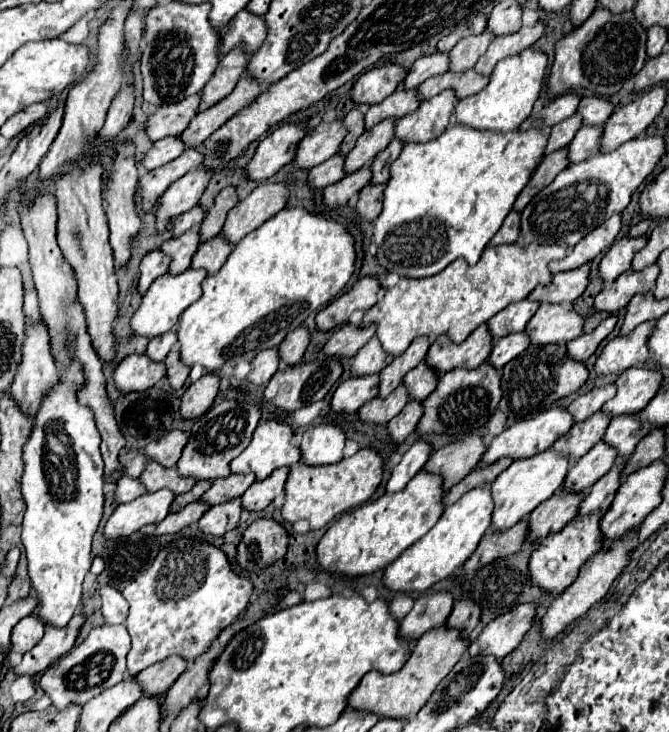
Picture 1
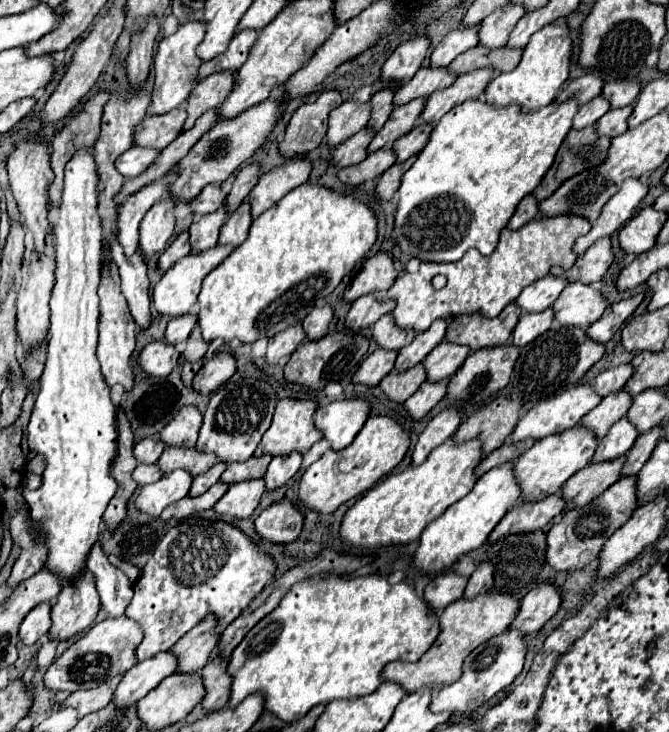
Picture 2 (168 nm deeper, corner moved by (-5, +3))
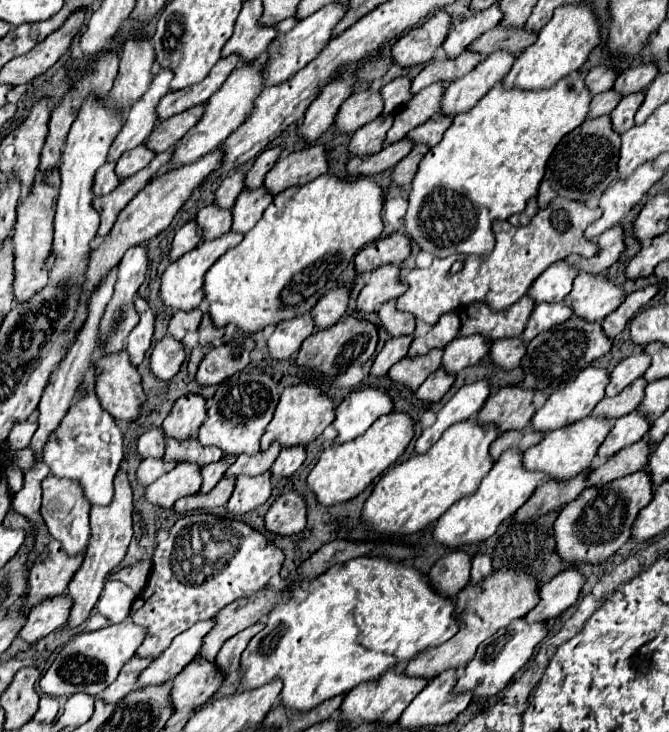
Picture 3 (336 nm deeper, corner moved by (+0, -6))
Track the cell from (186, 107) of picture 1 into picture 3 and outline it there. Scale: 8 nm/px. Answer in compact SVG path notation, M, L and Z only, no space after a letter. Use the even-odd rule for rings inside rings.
M143 142L143 144L139 144L137 148L127 150L125 154L121 154L121 158L117 160L117 168L115 168L115 170L119 172L121 178L129 178L131 174L135 174L135 172L139 172L141 168L145 168L153 158L155 158L155 152L149 150L149 148L145 146L145 142Z

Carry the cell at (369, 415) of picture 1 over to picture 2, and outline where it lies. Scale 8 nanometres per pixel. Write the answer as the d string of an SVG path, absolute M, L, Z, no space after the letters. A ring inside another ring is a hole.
M416 363L414 367L406 369L406 371L390 371L382 381L380 381L380 389L394 399L396 403L404 403L422 383L426 381L426 371L422 363Z

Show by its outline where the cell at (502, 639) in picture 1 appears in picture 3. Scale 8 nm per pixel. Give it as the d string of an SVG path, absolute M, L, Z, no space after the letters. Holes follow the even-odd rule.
M569 568L557 574L551 582L539 588L539 604L525 616L525 622L527 624L547 622L559 616L571 604L575 604L581 586L583 586L583 576L577 570Z

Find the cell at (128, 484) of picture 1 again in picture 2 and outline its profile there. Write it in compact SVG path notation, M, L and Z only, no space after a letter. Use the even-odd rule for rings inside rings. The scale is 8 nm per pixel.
M154 463L154 465L138 465L136 469L134 469L134 481L140 485L140 487L144 487L144 485L148 485L148 483L154 483L154 481L158 481L162 477L162 471L160 471L160 467Z

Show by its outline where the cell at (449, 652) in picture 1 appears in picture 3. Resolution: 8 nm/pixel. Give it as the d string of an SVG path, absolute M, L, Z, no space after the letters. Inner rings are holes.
M499 570L493 572L483 584L467 584L455 598L455 620L459 622L459 632L443 642L439 648L433 648L431 652L423 652L423 656L417 656L407 664L405 674L413 678L425 678L433 680L445 670L463 670L469 660L475 656L477 646L487 640L491 634L495 634L499 628L511 624L513 620L523 618L531 608L537 604L537 582L531 574L517 574L513 570Z

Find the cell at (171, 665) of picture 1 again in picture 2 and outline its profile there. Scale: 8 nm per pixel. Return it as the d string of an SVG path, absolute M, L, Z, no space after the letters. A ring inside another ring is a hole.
M208 615L198 623L192 631L188 631L174 647L172 651L178 655L178 671L182 673L196 673L200 671L208 659L212 657L216 645L220 641L220 631L216 617Z

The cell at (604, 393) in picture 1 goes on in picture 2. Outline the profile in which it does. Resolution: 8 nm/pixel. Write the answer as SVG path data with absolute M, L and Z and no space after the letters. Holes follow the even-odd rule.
M622 363L622 365L616 365L616 367L602 371L594 381L594 389L602 397L606 397L608 393L622 389L630 377L632 377L632 363Z

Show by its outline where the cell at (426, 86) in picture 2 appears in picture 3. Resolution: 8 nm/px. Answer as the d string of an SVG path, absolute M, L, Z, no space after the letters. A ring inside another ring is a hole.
M463 52L463 56L457 56L455 60L431 60L411 82L411 94L419 94L423 88L435 82L453 82L467 72L471 72L479 64L481 56L475 56L473 52Z

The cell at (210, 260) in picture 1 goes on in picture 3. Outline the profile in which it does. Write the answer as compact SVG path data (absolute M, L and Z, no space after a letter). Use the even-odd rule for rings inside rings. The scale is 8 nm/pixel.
M257 188L255 192L241 192L233 206L233 226L231 232L247 234L261 218L263 210L271 204L271 196L267 196L265 188Z

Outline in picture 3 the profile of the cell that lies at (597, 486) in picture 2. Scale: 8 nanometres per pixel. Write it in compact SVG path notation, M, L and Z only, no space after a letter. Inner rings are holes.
M639 440L623 448L621 452L611 456L603 466L591 468L587 472L587 486L603 486L603 484L609 484L611 480L643 470L647 464L649 452L651 452L651 444L647 444L647 440Z

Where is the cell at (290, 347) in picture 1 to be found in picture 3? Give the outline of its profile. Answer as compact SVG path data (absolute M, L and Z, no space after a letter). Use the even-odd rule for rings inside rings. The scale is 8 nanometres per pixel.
M333 288L331 292L327 292L327 296L323 296L323 300L319 300L319 304L315 304L315 308L311 310L315 328L325 330L337 324L347 310L347 300L349 300L349 288Z

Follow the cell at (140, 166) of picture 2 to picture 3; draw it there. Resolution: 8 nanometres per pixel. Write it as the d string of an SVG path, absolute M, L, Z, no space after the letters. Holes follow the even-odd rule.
M107 162L103 164L103 168L99 168L97 176L95 176L95 194L109 194L111 190L115 190L121 184L121 178L115 172L115 162Z

